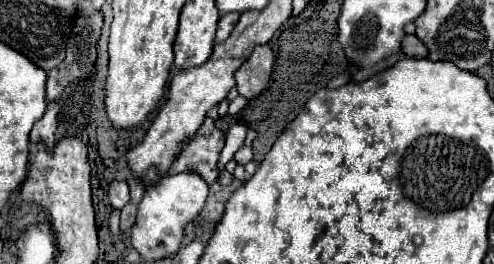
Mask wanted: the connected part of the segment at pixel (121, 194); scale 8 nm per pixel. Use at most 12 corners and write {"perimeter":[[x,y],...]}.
{"perimeter":[[112,181],[108,199],[114,209],[122,209],[130,199],[126,181]]}

